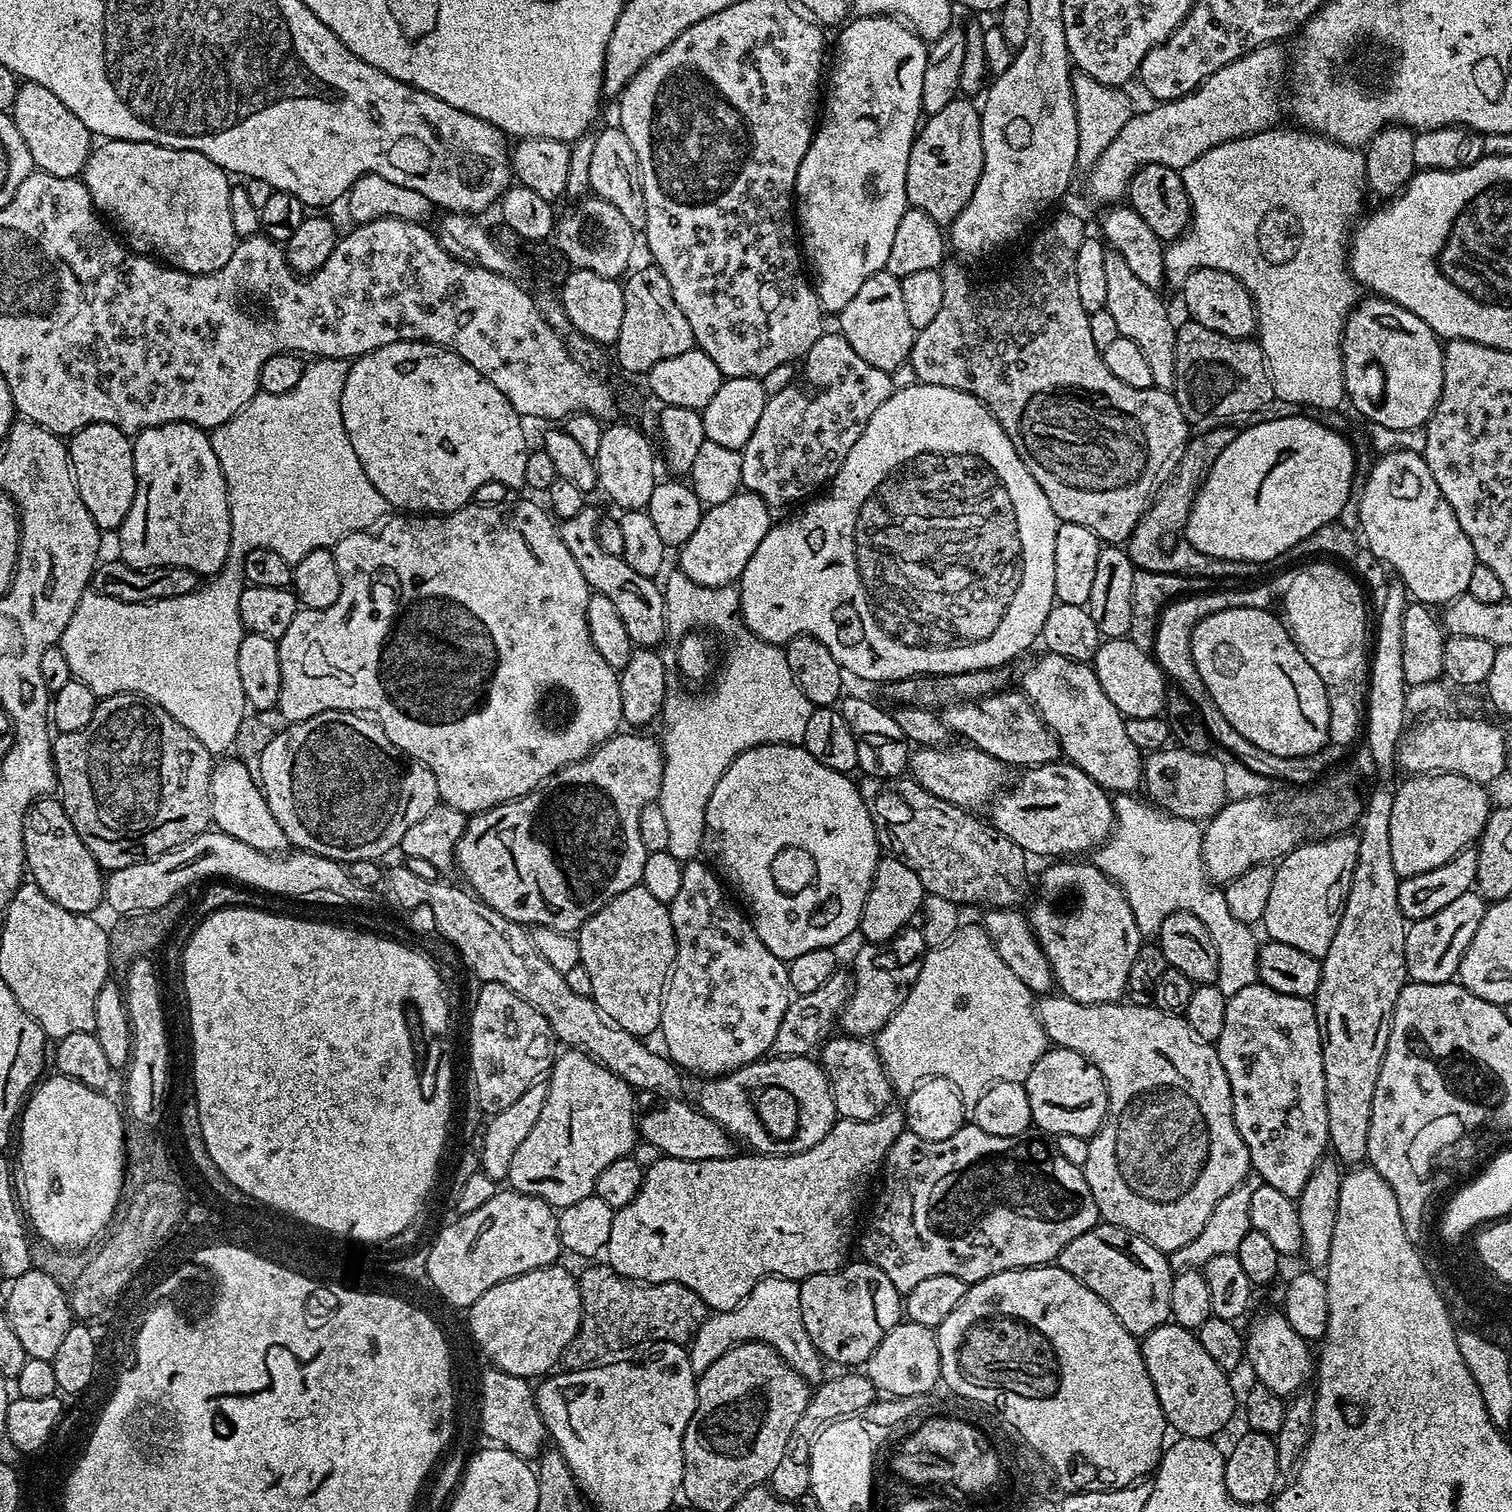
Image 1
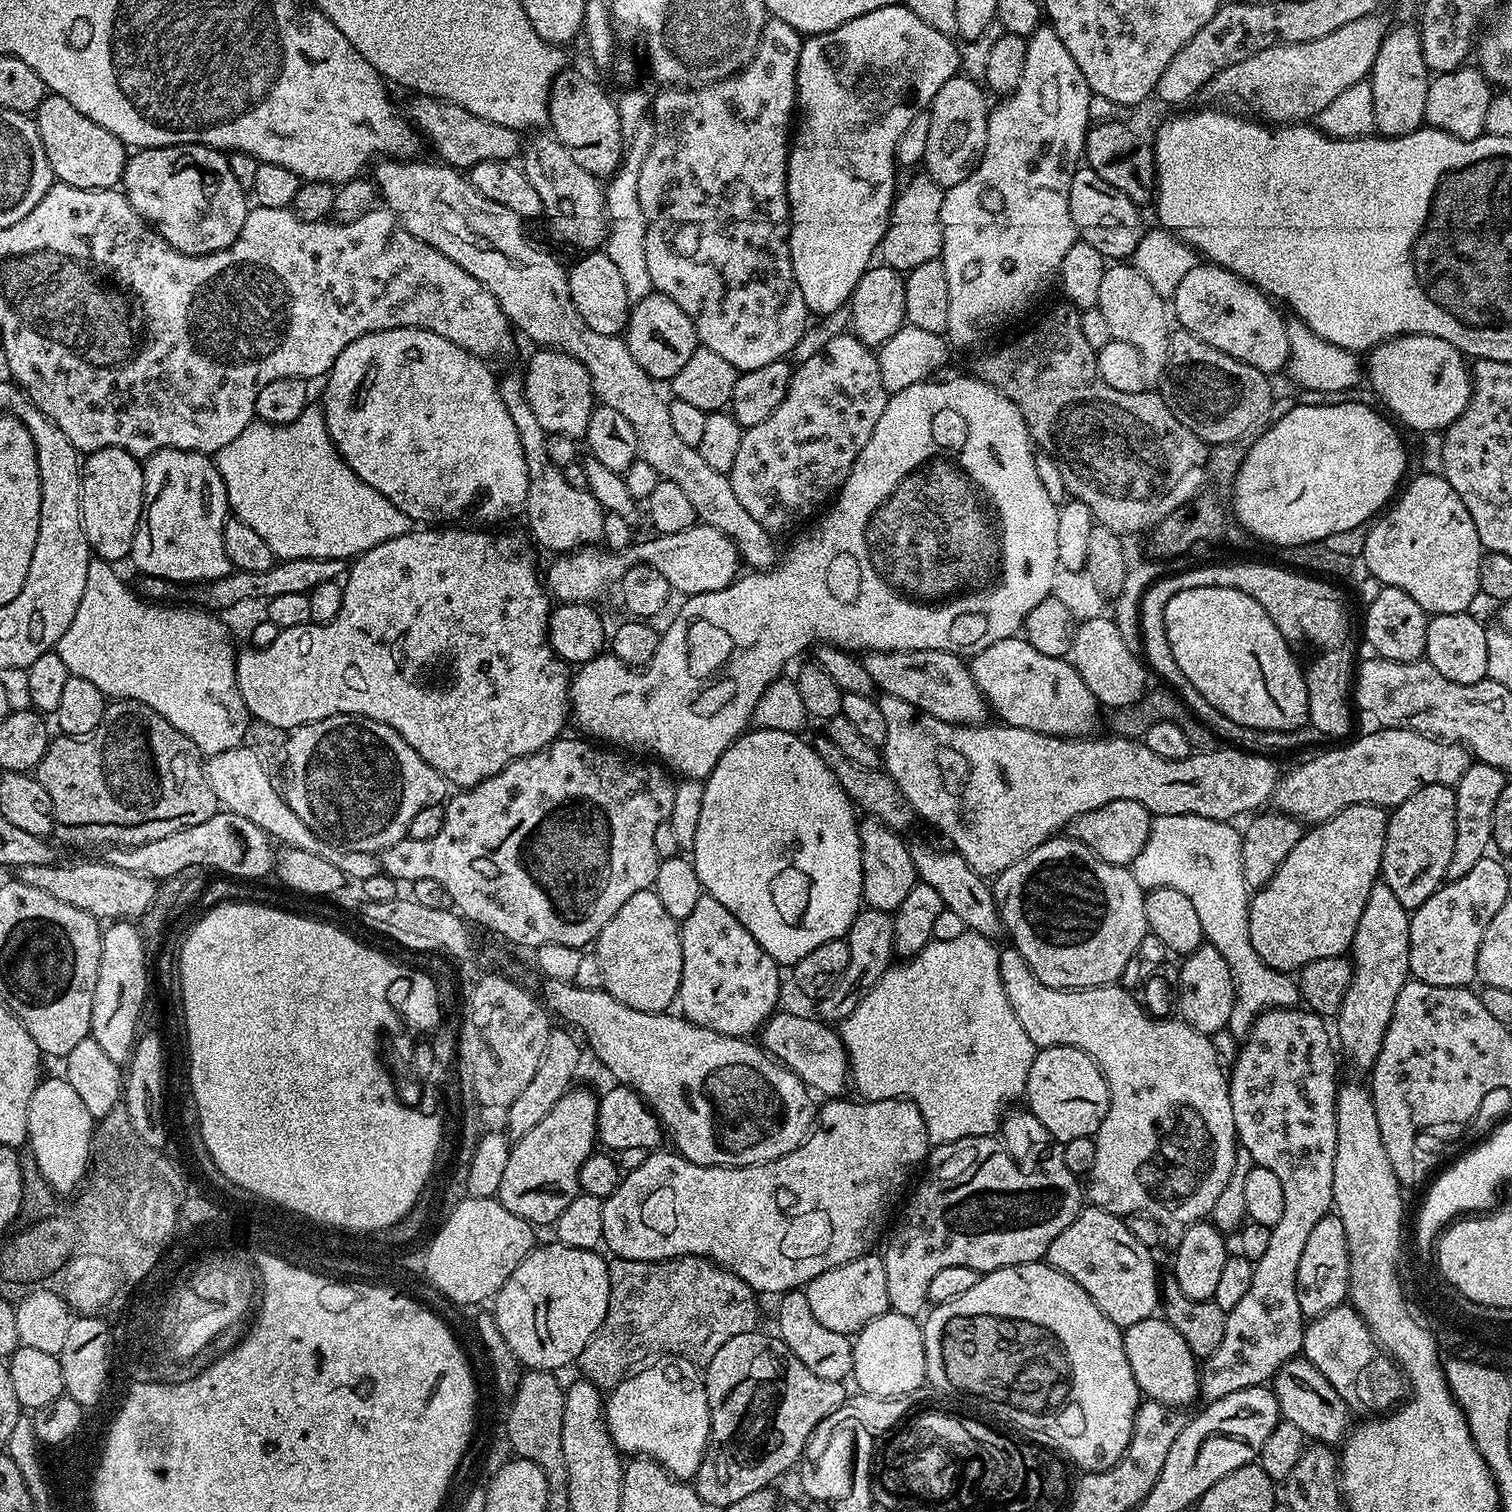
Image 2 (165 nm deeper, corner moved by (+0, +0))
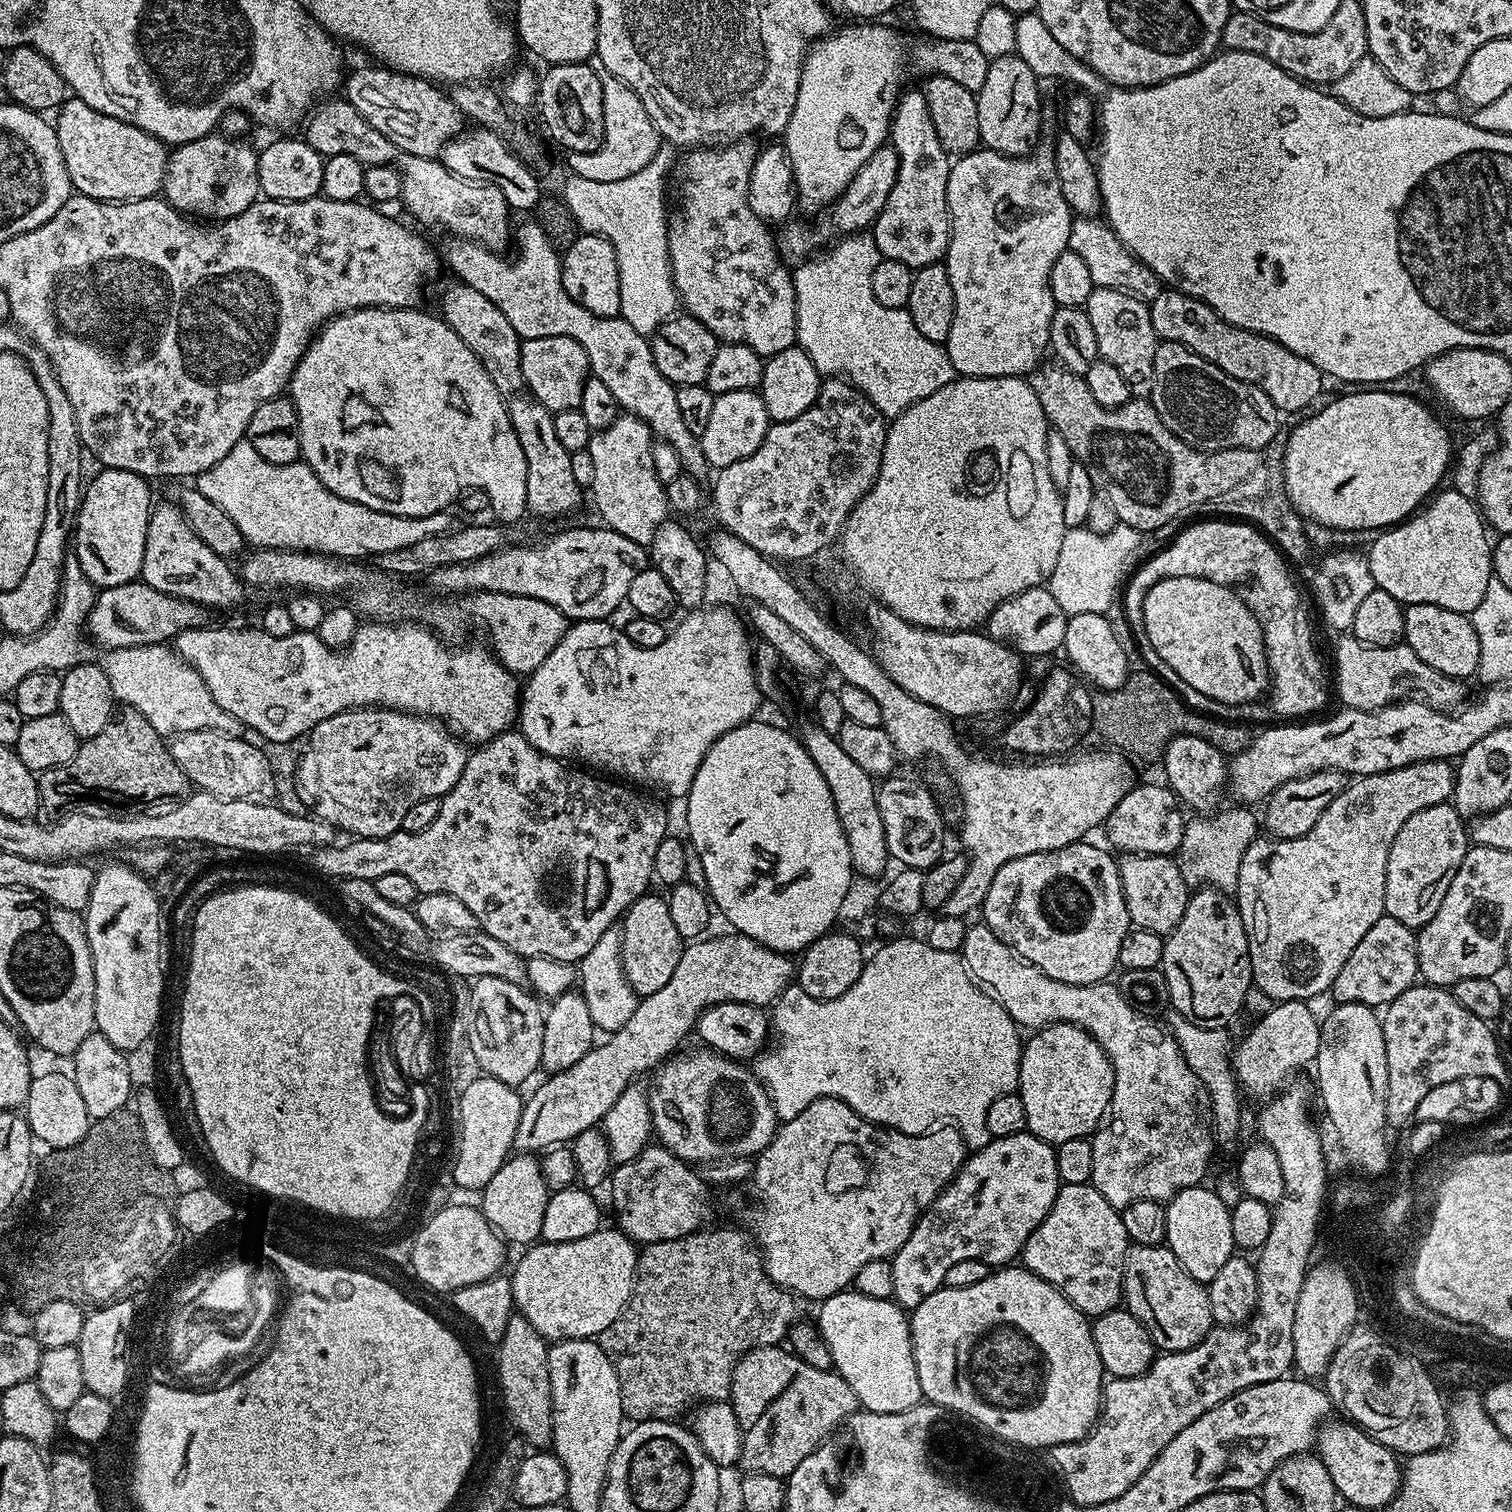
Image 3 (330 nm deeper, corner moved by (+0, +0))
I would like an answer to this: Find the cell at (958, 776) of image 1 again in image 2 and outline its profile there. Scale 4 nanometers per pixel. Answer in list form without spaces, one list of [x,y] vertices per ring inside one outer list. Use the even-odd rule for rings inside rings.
[[[881,695],[878,703],[882,710],[882,718],[886,718],[886,738],[882,745],[882,768],[887,772],[894,783],[905,795],[915,815],[926,823],[933,824],[946,839],[951,847],[959,852],[962,858],[980,876],[985,878],[995,878],[1001,872],[1005,872],[1014,862],[1018,862],[1030,850],[1042,846],[1042,842],[1051,840],[1053,836],[1061,831],[1063,824],[1071,825],[1082,814],[1094,810],[1098,806],[1106,806],[1110,802],[1119,800],[1129,800],[1138,802],[1146,806],[1146,810],[1157,816],[1201,816],[1211,820],[1235,821],[1235,816],[1240,816],[1243,812],[1247,814],[1255,813],[1263,809],[1264,804],[1273,799],[1276,785],[1282,775],[1281,769],[1276,769],[1277,761],[1266,756],[1256,756],[1252,752],[1245,752],[1242,748],[1235,746],[1217,746],[1211,750],[1200,750],[1195,754],[1182,758],[1181,760],[1171,760],[1170,758],[1158,758],[1154,750],[1150,750],[1139,739],[1129,738],[1122,735],[1112,734],[1109,740],[1096,740],[1097,738],[1061,738],[1059,736],[1047,736],[1034,730],[1022,730],[1021,728],[1010,728],[1003,722],[985,722],[983,724],[947,724],[933,716],[927,716],[925,712],[920,712],[910,702],[902,702],[902,698]]]

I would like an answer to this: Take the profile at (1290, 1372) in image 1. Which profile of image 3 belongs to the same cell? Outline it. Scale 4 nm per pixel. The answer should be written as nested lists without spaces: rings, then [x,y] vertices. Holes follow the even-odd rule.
[[[1334,1420],[1321,1425],[1314,1448],[1326,1470],[1330,1470],[1330,1482],[1334,1482],[1337,1497],[1341,1501],[1349,1500],[1356,1508],[1387,1509],[1402,1483],[1402,1464],[1396,1461],[1397,1453],[1379,1444],[1375,1435],[1355,1423]]]

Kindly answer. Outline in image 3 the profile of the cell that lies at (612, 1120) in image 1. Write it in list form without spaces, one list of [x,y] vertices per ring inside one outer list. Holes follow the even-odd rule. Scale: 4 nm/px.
[[[513,1154],[483,1188],[478,1207],[509,1245],[531,1246],[540,1240],[542,1214],[546,1214],[549,1195],[550,1189],[540,1169],[540,1160],[532,1154]]]

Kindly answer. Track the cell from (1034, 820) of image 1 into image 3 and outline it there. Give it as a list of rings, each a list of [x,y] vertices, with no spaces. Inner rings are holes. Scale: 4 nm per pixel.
[[[1137,783],[1122,798],[1122,802],[1114,806],[1106,821],[1108,840],[1113,849],[1121,848],[1121,853],[1137,856],[1172,856],[1179,853],[1186,816],[1180,813],[1182,805],[1175,792],[1160,784]]]

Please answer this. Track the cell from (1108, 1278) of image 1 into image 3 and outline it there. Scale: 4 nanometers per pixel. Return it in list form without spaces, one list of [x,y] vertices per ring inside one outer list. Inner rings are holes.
[[[1091,1182],[1061,1183],[1050,1214],[1026,1238],[1022,1264],[1038,1278],[1050,1282],[1079,1312],[1095,1318],[1121,1307],[1129,1243],[1121,1209],[1110,1206]]]

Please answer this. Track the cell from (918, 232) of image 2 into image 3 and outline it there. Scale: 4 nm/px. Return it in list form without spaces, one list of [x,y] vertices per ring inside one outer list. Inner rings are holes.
[[[901,91],[900,98],[896,101],[896,110],[892,113],[890,129],[890,145],[900,159],[897,181],[894,182],[890,196],[870,231],[872,237],[876,239],[876,245],[883,259],[902,262],[915,270],[943,261],[948,251],[948,238],[952,234],[952,226],[948,218],[946,186],[952,164],[950,154],[944,149],[942,142],[938,142],[938,130],[934,130],[934,118],[930,118],[930,110],[926,106],[923,91],[908,91]]]

